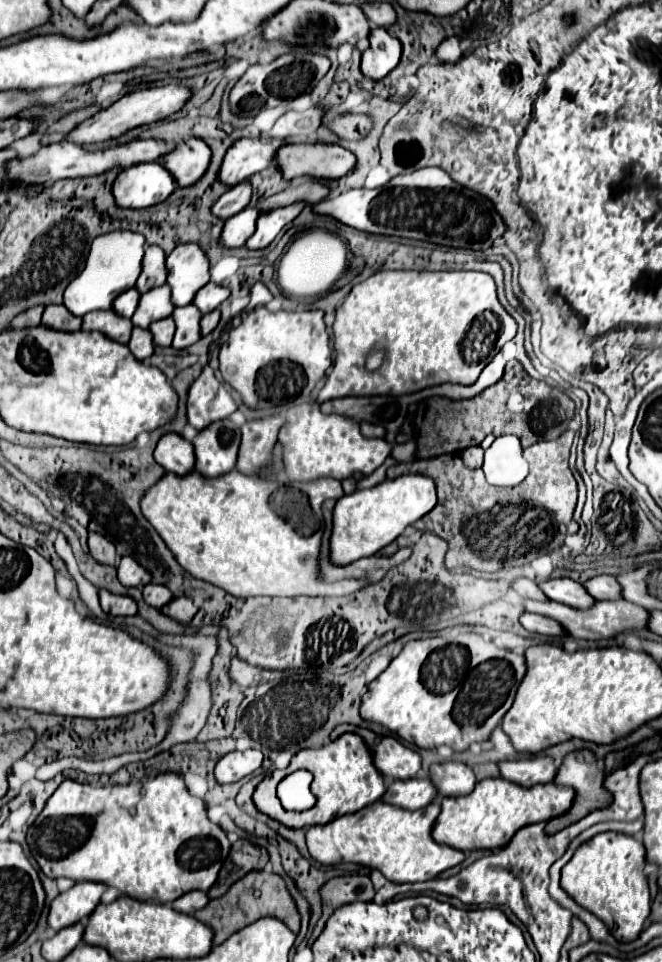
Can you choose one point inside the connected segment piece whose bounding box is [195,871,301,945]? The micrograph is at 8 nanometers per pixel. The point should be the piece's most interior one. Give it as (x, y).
(259, 894)

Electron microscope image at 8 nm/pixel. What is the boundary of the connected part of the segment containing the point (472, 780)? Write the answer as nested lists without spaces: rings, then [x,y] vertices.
[[[445,761],[431,765],[431,777],[433,783],[437,783],[437,789],[441,791],[441,797],[467,795],[477,785],[475,771],[459,761]]]

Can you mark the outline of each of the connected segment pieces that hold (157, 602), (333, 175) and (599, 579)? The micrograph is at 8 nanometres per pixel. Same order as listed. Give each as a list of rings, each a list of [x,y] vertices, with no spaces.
[[[149,583],[145,585],[143,589],[143,595],[145,595],[145,601],[157,609],[161,609],[165,603],[169,603],[173,599],[173,593],[169,591],[169,587],[165,585],[157,585],[157,583]]]
[[[289,143],[289,147],[281,147],[277,163],[285,179],[301,175],[315,179],[341,179],[355,169],[353,161],[343,161],[341,145],[323,143]]]
[[[613,575],[591,577],[589,581],[583,583],[583,587],[597,601],[601,601],[601,599],[619,599],[621,597],[621,587],[619,587],[619,583],[615,581]]]

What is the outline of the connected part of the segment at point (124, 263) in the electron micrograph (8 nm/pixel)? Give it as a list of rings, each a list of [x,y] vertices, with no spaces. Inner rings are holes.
[[[113,231],[109,235],[99,235],[91,245],[85,269],[65,289],[63,305],[77,317],[85,317],[91,311],[111,309],[117,295],[135,287],[135,281],[141,273],[141,259],[145,251],[143,247],[145,237],[131,231]]]

